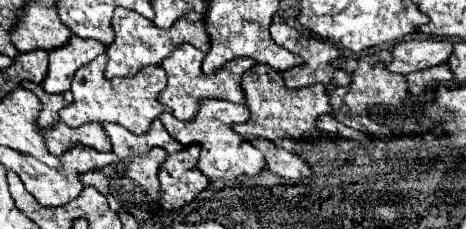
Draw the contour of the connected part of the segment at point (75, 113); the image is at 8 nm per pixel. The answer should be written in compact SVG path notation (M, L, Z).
M99 55L97 59L83 65L75 73L73 85L71 85L71 93L75 95L75 101L71 103L71 107L65 107L63 111L59 111L59 117L73 129L81 127L89 121L95 121L95 123L111 121L111 123L123 125L125 129L129 129L135 135L141 135L149 129L151 121L157 119L165 111L165 107L157 101L157 95L167 85L167 73L159 65L149 65L149 67L143 67L137 75L125 79L125 85L115 85L111 79L107 79L103 75L105 57L107 55Z

